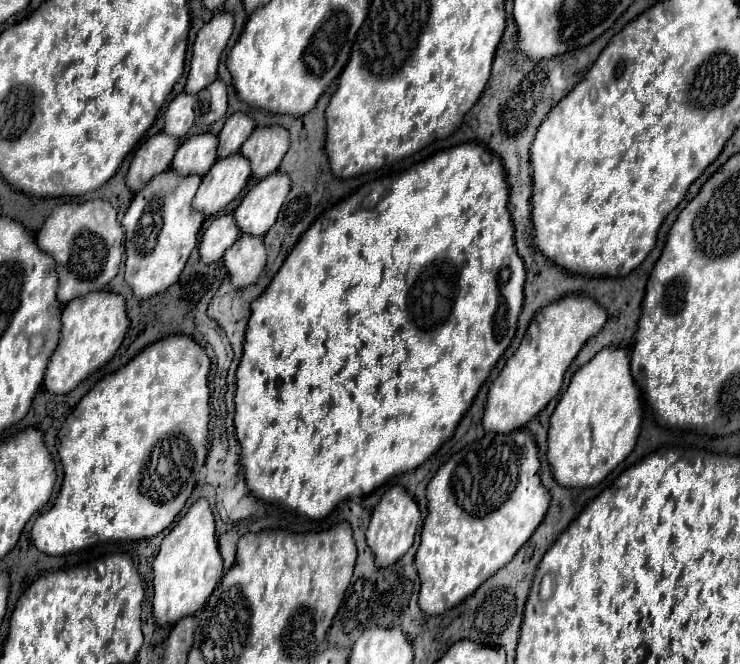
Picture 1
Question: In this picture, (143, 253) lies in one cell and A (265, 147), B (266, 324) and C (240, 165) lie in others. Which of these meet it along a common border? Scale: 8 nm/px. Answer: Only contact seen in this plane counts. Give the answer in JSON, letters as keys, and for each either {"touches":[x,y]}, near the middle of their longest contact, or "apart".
{"A":"apart","B":"apart","C":{"touches":[192,200]}}

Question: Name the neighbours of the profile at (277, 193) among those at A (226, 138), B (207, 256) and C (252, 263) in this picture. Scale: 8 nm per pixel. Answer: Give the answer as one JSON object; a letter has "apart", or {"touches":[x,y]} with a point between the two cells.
{"A":"apart","B":{"touches":[236,223]},"C":{"touches":[251,235]}}

